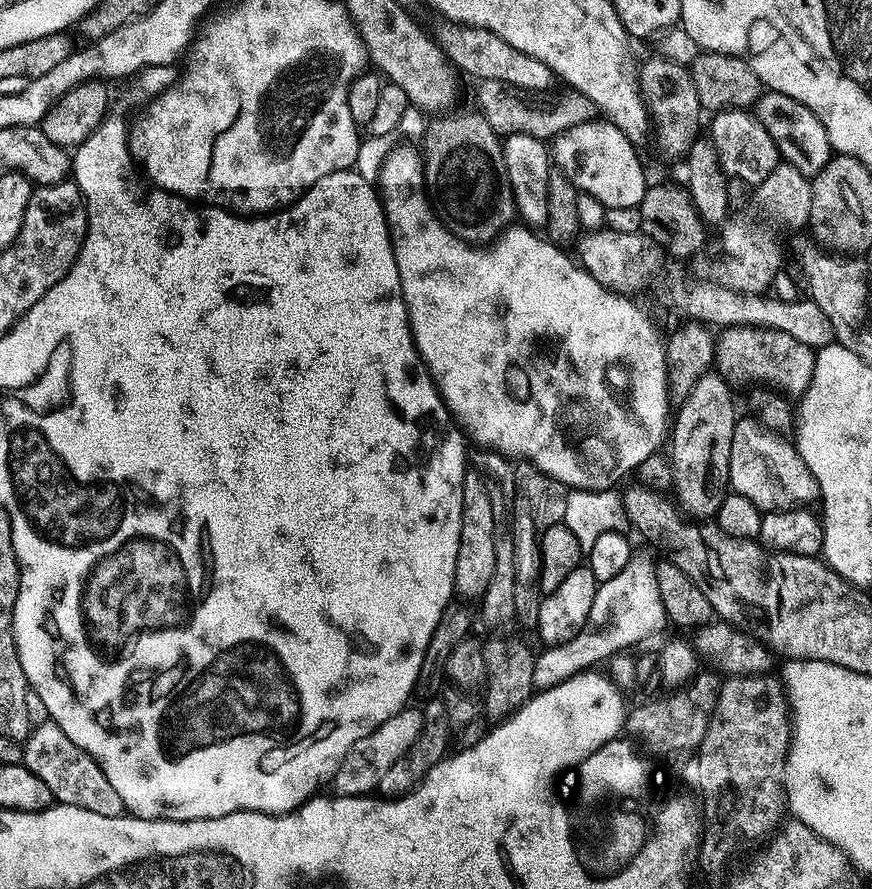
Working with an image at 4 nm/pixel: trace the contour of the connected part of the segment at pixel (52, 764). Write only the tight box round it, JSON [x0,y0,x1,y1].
[22,722,125,815]

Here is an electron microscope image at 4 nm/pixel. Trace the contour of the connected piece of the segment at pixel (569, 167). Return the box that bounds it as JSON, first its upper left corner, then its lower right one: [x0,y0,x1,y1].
[550,118,646,209]

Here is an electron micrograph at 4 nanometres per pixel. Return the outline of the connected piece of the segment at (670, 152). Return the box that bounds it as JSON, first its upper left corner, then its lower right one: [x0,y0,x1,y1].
[638,56,704,159]

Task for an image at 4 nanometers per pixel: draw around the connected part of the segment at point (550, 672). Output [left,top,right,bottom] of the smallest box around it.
[534,549,667,690]

